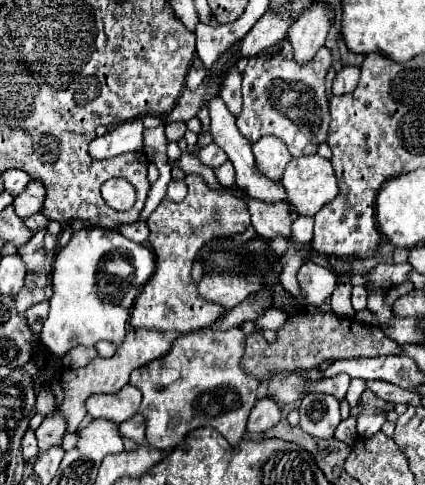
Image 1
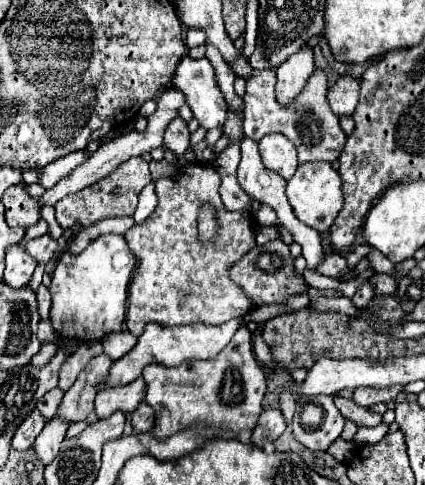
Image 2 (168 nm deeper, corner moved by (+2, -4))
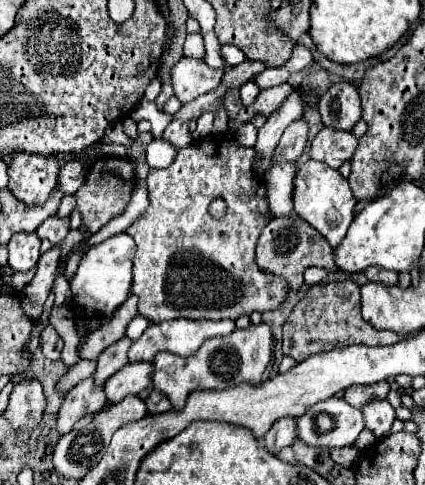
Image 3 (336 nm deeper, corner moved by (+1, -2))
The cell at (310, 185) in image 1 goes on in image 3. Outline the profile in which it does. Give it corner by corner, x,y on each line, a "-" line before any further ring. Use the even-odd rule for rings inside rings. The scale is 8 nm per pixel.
308,160
306,164
300,166
294,178
294,210
300,218
304,218
310,226
314,226
334,248
342,236
346,234
350,222
354,220
354,208
356,208
352,188
348,186
348,180
334,168

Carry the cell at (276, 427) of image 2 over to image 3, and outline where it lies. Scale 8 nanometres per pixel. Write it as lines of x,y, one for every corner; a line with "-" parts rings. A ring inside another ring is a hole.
282,418
278,420
264,436
264,442
266,442
266,448
272,452
272,454
280,454
282,448
288,448
290,444
294,444
296,440
296,420
294,418

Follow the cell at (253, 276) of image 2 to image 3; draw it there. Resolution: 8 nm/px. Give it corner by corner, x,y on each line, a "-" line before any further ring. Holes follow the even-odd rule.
272,218
260,234
260,242
256,246
256,258
258,258
258,266
264,272
284,276
290,284
290,290
298,290
304,284
302,274
308,266
322,266
328,268
330,272
338,272
328,240
324,240
324,236
320,236
320,232
316,232
316,228
312,228
302,218
296,220

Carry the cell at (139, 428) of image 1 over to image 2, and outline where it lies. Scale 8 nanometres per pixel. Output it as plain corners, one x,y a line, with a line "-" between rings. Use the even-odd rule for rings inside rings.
141,402
139,408
131,414
131,426
135,430
135,434
143,434
143,432
149,432
153,428
153,422
155,422
155,416
153,416
153,410

